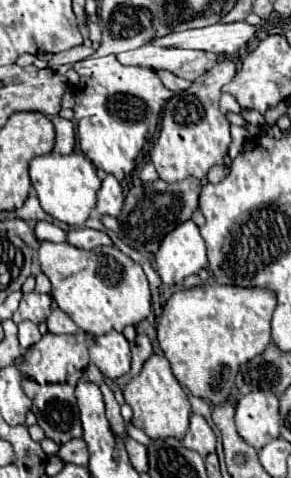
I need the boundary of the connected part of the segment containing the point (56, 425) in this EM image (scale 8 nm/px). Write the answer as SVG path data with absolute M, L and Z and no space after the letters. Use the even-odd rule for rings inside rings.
M27 376L21 380L23 392L33 402L33 414L45 436L59 446L83 436L75 388L71 384L39 384Z

